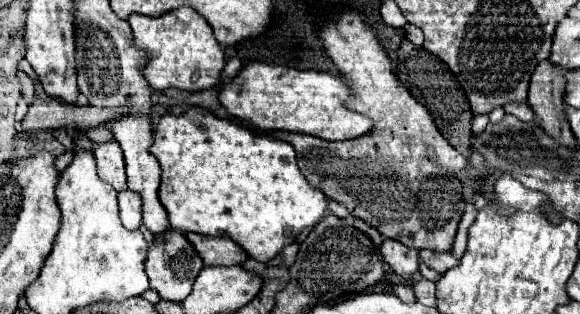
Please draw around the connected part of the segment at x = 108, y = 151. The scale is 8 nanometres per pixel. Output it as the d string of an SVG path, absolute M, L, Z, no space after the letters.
M116 141L102 143L94 147L94 155L98 161L98 175L110 183L116 191L126 189L126 173L124 173L124 157L122 149Z

